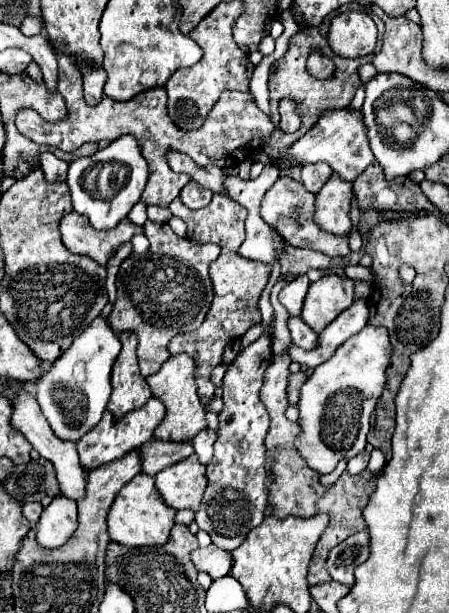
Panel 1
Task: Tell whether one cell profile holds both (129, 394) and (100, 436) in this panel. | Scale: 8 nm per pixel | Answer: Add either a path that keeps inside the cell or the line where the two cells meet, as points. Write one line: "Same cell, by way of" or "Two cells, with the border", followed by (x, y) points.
Two cells, with the border (106, 410), (109, 410), (115, 417), (122, 417), (135, 409), (139, 409), (139, 407), (143, 407), (152, 396)

